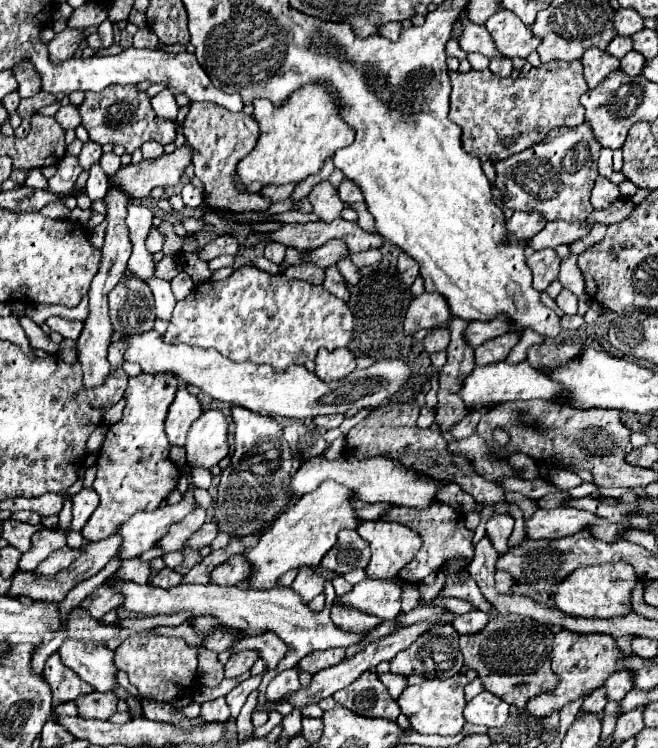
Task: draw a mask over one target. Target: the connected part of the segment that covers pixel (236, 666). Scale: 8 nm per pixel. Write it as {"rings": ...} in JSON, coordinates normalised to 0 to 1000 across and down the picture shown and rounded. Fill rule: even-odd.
{"rings":[[[371,869],[371,872],[359,872],[350,877],[350,882],[343,885],[340,896],[343,896],[343,904],[365,904],[371,898],[377,898],[383,893],[383,888],[395,880],[392,872],[383,872],[383,869]]]}

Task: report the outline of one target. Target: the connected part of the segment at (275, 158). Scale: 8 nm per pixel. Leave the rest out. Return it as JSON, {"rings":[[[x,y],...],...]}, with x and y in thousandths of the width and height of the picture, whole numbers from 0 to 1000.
{"rings":[[[489,115],[456,118],[426,144],[419,144],[410,134],[386,134],[386,158],[395,168],[395,184],[386,201],[362,217],[359,233],[368,246],[450,246],[471,233],[486,230],[495,211],[538,190],[538,174],[517,158],[511,144],[508,131]]]}

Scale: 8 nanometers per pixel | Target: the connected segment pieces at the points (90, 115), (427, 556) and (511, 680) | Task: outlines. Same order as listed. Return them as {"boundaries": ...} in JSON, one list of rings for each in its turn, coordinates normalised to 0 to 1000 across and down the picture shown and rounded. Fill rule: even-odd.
{"boundaries":[[[[167,112],[158,118],[158,123],[134,123],[128,136],[119,142],[119,150],[125,155],[125,168],[134,174],[140,190],[185,193],[195,206],[210,201],[225,187],[237,187],[252,195],[267,184],[267,163],[237,155],[225,126],[213,123],[207,115]]],[[[660,668],[650,679],[641,679],[641,682],[617,679],[617,676],[599,676],[590,687],[581,687],[578,693],[590,695],[590,698],[608,698],[608,701],[626,706],[641,719],[641,733],[635,735],[629,749],[605,765],[605,775],[614,781],[629,781],[629,783],[638,781],[650,767],[669,762],[687,746],[717,749],[720,711],[705,703],[705,690],[696,680]]],[[[784,821],[754,824],[739,834],[739,848],[723,845],[717,850],[699,850],[699,869],[705,874],[705,888],[726,898],[736,920],[772,941],[784,941],[790,952],[799,947],[802,933],[833,925],[845,917],[845,901],[836,893],[836,866],[842,845],[815,829],[802,829]]]]}

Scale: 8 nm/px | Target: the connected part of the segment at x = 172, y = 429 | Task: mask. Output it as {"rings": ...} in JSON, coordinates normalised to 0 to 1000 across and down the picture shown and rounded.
{"rings":[[[274,516],[267,524],[264,537],[255,545],[255,556],[252,556],[252,583],[258,588],[261,596],[280,596],[283,591],[283,578],[289,572],[289,567],[307,553],[307,543],[301,537],[298,529],[292,529],[283,516]]]}

